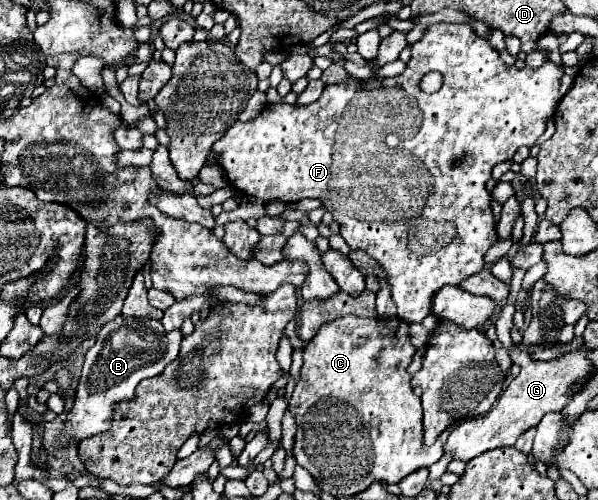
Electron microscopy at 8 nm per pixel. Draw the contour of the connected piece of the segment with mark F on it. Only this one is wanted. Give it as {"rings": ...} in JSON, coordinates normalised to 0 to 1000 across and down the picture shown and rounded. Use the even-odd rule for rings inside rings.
{"rings":[[[726,46],[712,58],[709,74],[696,86],[686,90],[689,114],[676,138],[672,150],[666,154],[649,154],[649,158],[592,158],[585,154],[579,166],[569,170],[545,170],[535,198],[518,206],[518,210],[445,210],[441,222],[421,238],[421,242],[395,242],[385,262],[358,286],[355,306],[361,310],[368,334],[378,342],[381,362],[391,378],[428,394],[435,402],[472,402],[472,406],[492,406],[512,394],[535,398],[538,410],[559,430],[559,438],[569,446],[569,470],[575,482],[585,490],[585,498],[609,498],[615,510],[622,510],[649,546],[649,562],[656,570],[656,598],[666,614],[666,634],[682,642],[682,646],[706,646],[712,630],[719,630],[719,598],[726,582],[732,582],[742,570],[766,570],[773,558],[786,554],[789,546],[799,546],[809,534],[809,506],[833,482],[829,470],[829,438],[819,418],[819,386],[813,378],[813,362],[823,354],[823,334],[849,322],[860,314],[860,306],[880,290],[890,294],[900,274],[913,258],[913,238],[926,226],[930,210],[936,206],[936,158],[943,150],[943,130],[930,130],[923,122],[913,122],[900,138],[860,138],[846,134],[843,122],[836,118],[833,102],[819,94],[819,86],[806,74],[796,70],[786,46]],[[716,142],[736,142],[742,150],[742,170],[732,186],[706,186],[699,166],[702,154]],[[779,314],[779,322],[766,326],[763,318]]]}

